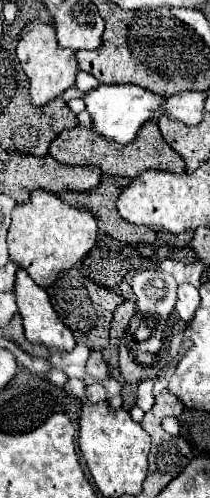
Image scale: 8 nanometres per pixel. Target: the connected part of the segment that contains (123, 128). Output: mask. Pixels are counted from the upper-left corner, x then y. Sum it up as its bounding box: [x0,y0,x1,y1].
[83,85,165,143]

